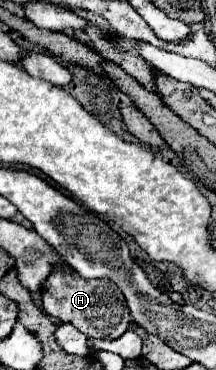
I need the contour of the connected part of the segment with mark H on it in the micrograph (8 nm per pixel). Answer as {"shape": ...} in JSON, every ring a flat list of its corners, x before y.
{"shape":[[56,267,48,279,42,283,42,301,44,311,50,317,56,317,60,323,72,323,80,333,88,339,118,339,122,337,130,323,130,309,126,305,126,299,122,291,112,283,110,279,84,279,70,267,62,271,62,267]]}

